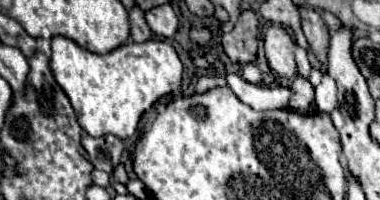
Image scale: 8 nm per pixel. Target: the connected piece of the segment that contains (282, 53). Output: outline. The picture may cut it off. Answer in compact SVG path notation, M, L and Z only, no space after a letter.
M272 25L264 35L264 51L270 69L282 77L292 79L296 75L296 61L294 61L294 37L282 27Z

